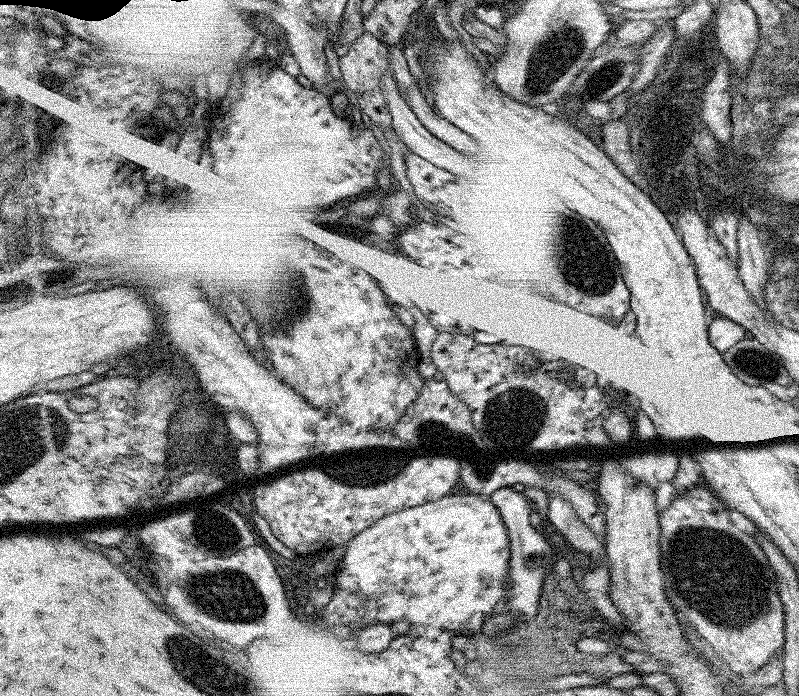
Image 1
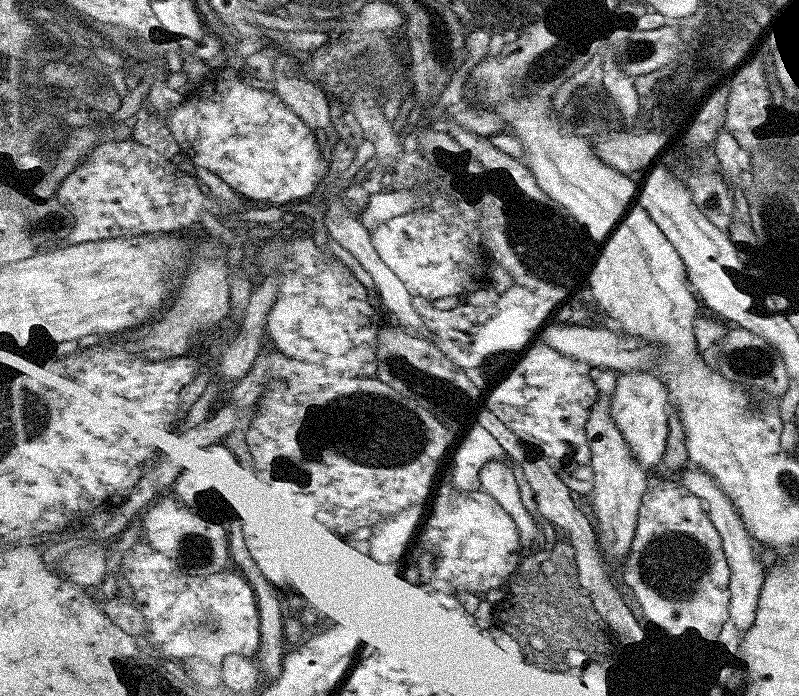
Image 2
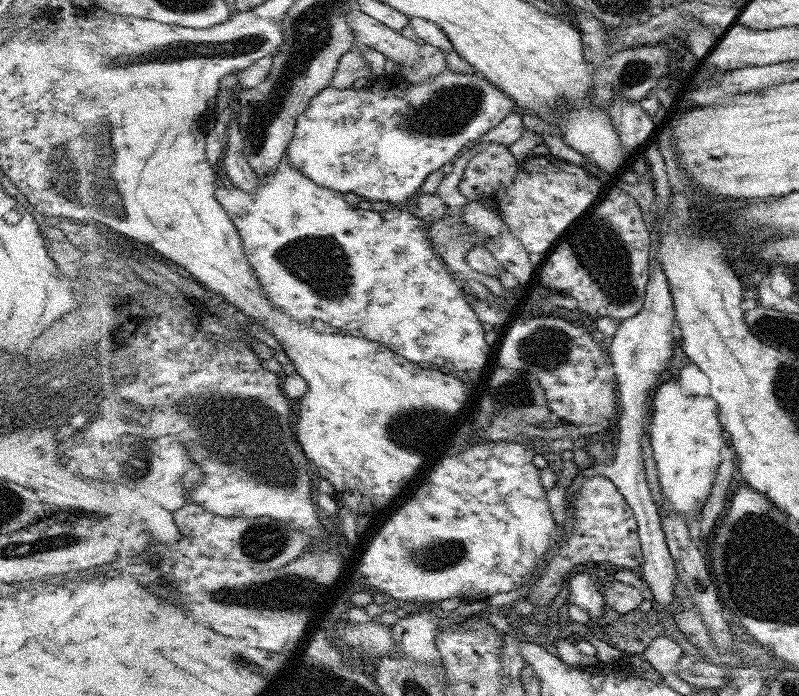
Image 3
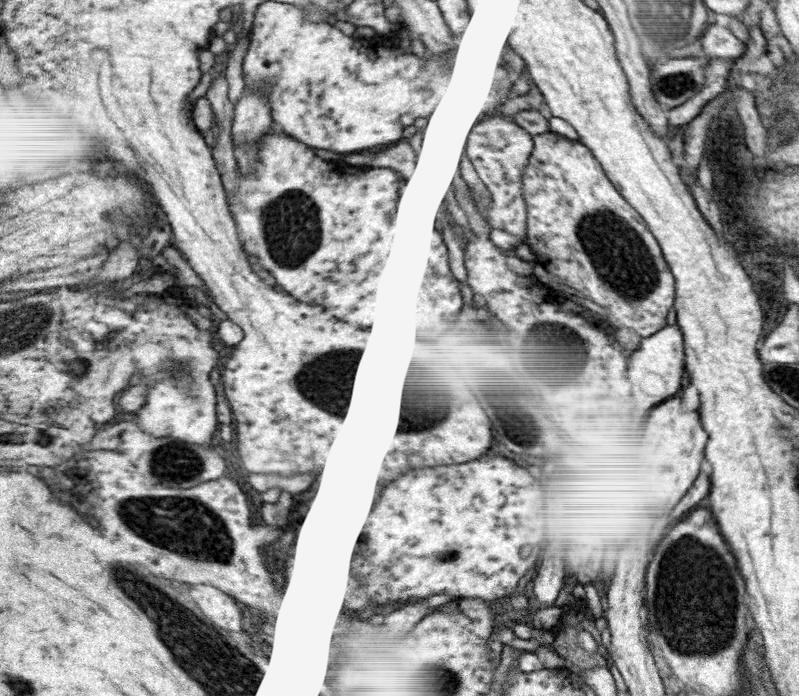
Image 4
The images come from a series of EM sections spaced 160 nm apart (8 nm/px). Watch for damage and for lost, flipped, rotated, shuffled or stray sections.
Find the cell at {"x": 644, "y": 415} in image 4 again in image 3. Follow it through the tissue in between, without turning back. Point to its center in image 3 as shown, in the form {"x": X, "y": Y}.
{"x": 641, "y": 351}

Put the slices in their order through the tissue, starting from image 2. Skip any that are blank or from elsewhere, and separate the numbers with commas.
2, 1, 4, 3

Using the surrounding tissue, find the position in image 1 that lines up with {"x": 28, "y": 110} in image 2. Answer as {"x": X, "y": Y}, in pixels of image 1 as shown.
{"x": 46, "y": 167}

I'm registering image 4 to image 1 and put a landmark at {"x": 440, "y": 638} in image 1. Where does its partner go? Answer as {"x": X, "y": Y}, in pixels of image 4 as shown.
{"x": 490, "y": 605}

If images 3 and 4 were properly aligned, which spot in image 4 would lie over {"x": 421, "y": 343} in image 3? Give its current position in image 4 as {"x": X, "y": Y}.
{"x": 358, "y": 307}

